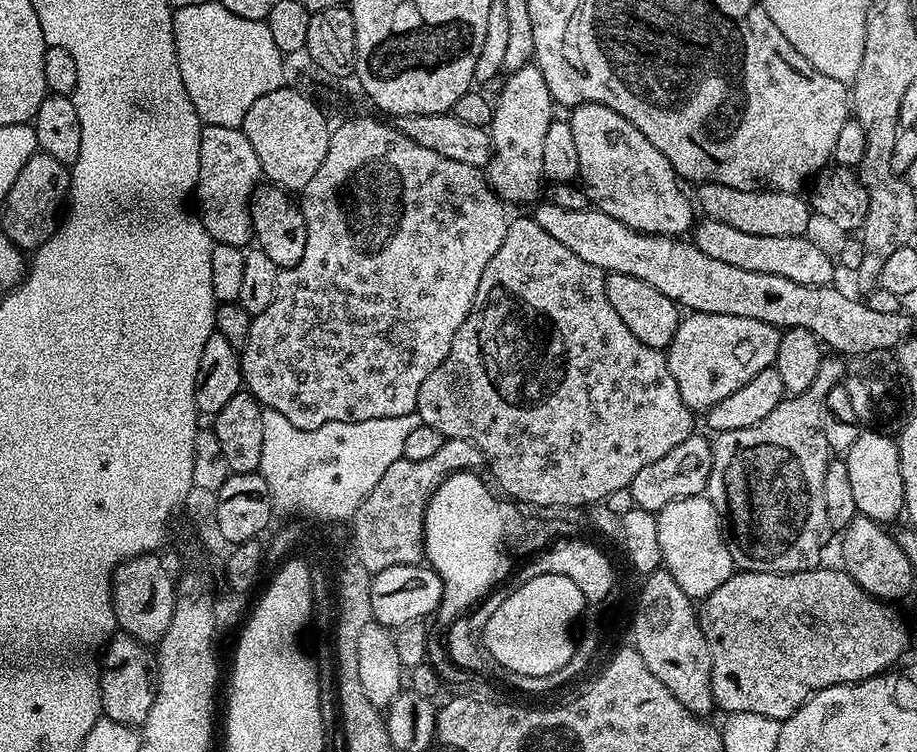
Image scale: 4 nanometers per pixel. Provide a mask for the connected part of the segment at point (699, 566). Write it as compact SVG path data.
M707 495L675 500L656 513L658 546L662 546L662 564L678 586L693 601L703 601L726 578L730 578L734 565L730 550L722 535L722 516Z

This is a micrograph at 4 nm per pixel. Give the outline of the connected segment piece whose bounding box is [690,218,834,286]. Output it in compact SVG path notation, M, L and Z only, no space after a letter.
M704 218L701 221L701 224L699 221L691 229L691 243L695 244L698 250L702 250L702 254L706 254L718 262L730 262L730 266L738 266L738 270L754 270L758 274L778 274L778 278L790 278L790 282L818 284L821 286L828 286L833 283L833 257L831 260L814 241L808 240L807 235L791 236L790 238L770 238L762 234L746 234L746 230L734 230L734 226L726 226L724 222L718 222L717 220Z

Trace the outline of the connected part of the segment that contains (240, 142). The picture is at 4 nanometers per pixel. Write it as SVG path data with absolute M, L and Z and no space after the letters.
M213 124L201 127L200 165L194 189L194 204L202 226L215 243L243 249L253 243L250 201L252 191L258 187L261 180L258 154L254 154L250 138L246 138L240 128Z

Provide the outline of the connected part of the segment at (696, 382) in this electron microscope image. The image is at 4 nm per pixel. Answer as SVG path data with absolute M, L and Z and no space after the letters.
M688 312L666 350L668 369L678 384L684 405L693 413L704 414L722 398L730 398L734 390L742 390L750 378L775 365L781 335L781 329L758 322L758 318Z

